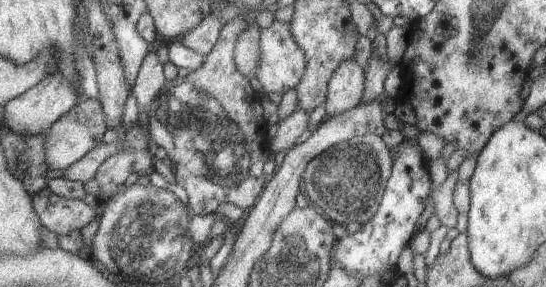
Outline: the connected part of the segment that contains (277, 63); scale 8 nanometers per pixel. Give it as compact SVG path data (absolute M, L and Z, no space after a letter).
M274 20L271 27L261 28L259 39L259 63L257 63L257 79L263 86L263 90L269 93L285 94L295 88L305 75L305 53L297 45L297 41L291 35L289 23Z

